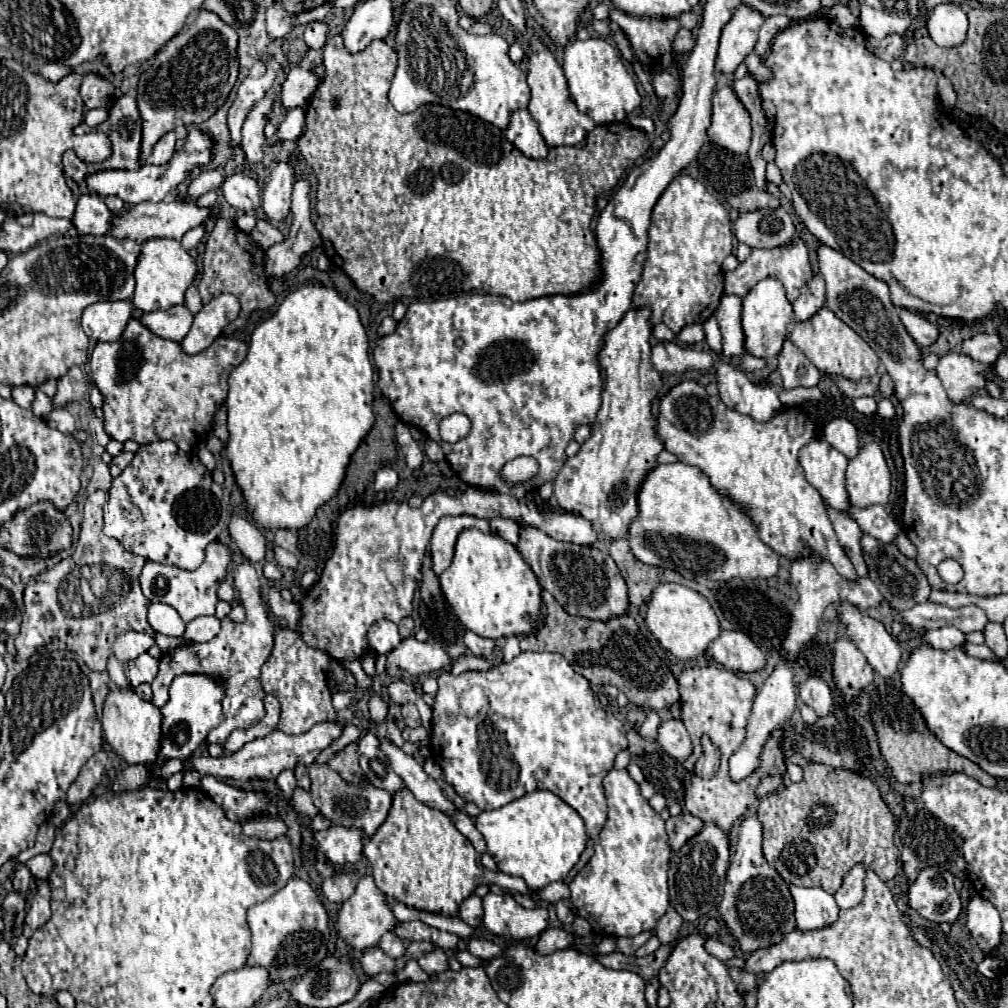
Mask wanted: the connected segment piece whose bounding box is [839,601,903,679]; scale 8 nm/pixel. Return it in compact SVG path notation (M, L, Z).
M843 601L839 613L849 637L855 641L861 653L865 653L873 671L885 679L891 679L903 655L899 643L885 631L881 621L863 615L855 605Z

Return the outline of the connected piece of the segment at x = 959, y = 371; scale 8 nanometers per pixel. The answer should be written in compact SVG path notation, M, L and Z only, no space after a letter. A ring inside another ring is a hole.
M947 353L939 359L935 373L943 383L947 397L953 403L963 403L969 397L973 397L979 389L985 387L987 381L979 375L985 367L987 365L971 361L971 357L967 357L967 355Z

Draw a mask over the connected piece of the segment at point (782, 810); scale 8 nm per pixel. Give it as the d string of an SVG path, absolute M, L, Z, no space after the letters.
M809 763L807 767L803 767L803 781L801 783L793 783L789 787L785 787L783 791L775 791L771 795L767 795L765 799L761 799L759 803L759 821L763 823L763 857L767 859L767 863L771 867L777 869L777 873L787 881L787 883L793 883L793 885L799 885L799 887L821 887L825 889L827 893L835 895L837 889L841 887L845 875L857 865L857 863L865 863L869 869L877 871L877 875L883 879L883 881L889 881L893 875L891 871L897 871L897 849L893 845L893 839L895 839L895 821L893 821L893 815L891 811L887 809L887 805L883 803L881 799L881 793L877 789L877 785L869 779L869 777L863 777L863 775L857 775L853 771L845 771L845 769L833 769L833 767L827 767L827 765L821 765L821 763Z

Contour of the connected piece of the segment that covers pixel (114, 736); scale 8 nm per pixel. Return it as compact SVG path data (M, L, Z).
M111 689L109 691L105 705L103 705L101 723L103 723L105 741L129 765L133 765L133 763L155 763L157 761L161 711L153 703L141 699L133 689Z

